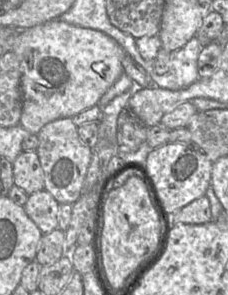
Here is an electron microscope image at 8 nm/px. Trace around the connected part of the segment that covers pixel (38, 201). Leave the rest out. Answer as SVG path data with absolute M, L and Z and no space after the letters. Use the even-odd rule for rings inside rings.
M43 189L29 194L23 206L43 234L57 229L59 203L48 191Z

